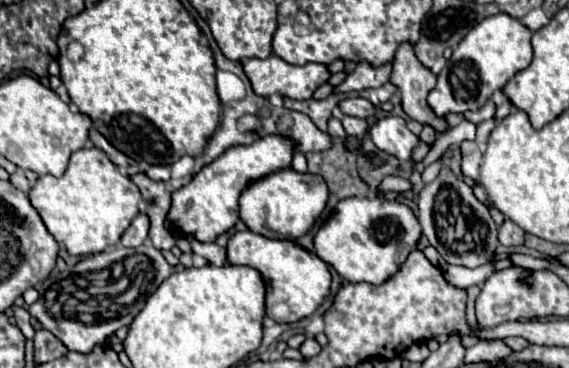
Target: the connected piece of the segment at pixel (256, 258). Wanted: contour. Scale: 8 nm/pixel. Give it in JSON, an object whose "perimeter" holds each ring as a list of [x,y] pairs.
{"perimeter":[[[244,230],[244,232],[236,232],[230,238],[226,250],[228,250],[226,252],[228,264],[234,266],[244,264],[260,272],[262,280],[266,282],[266,316],[270,316],[280,324],[298,322],[310,316],[330,292],[332,276],[328,264],[322,262],[314,252],[304,250],[292,240],[276,240],[276,238],[272,240],[262,234]]]}

